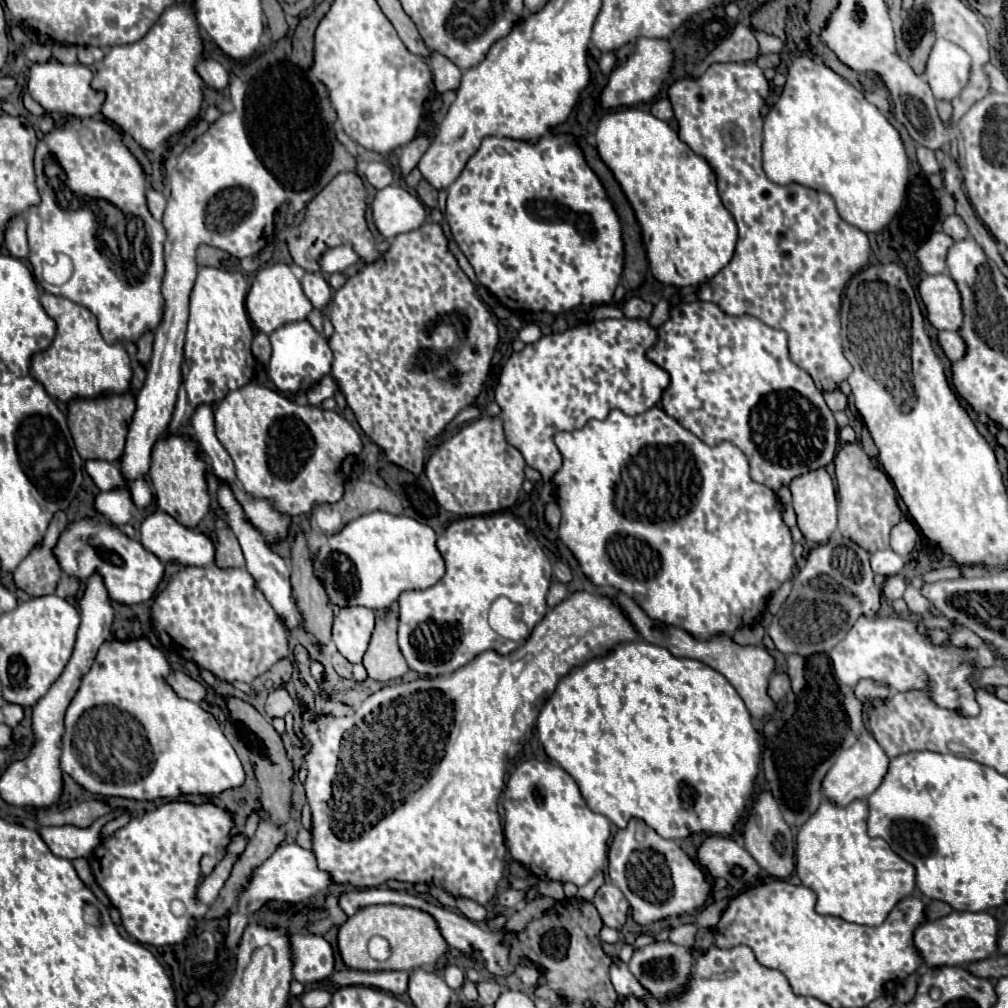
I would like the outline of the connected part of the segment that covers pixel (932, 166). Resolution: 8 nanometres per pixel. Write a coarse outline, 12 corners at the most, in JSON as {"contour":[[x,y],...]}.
{"contour":[[917,147],[917,161],[925,173],[941,173],[935,153]]}

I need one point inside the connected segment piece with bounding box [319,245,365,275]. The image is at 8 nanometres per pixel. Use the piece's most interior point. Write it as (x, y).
(339, 258)

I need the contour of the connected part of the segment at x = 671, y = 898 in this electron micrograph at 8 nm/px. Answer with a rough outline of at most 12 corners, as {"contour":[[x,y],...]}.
{"contour":[[631,819],[609,877],[639,925],[701,909],[711,883],[671,839]]}

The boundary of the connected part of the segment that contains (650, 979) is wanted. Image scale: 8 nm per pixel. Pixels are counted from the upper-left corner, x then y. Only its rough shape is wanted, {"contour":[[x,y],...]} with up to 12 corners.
{"contour":[[663,941],[635,949],[629,969],[657,999],[689,979],[687,947]]}

